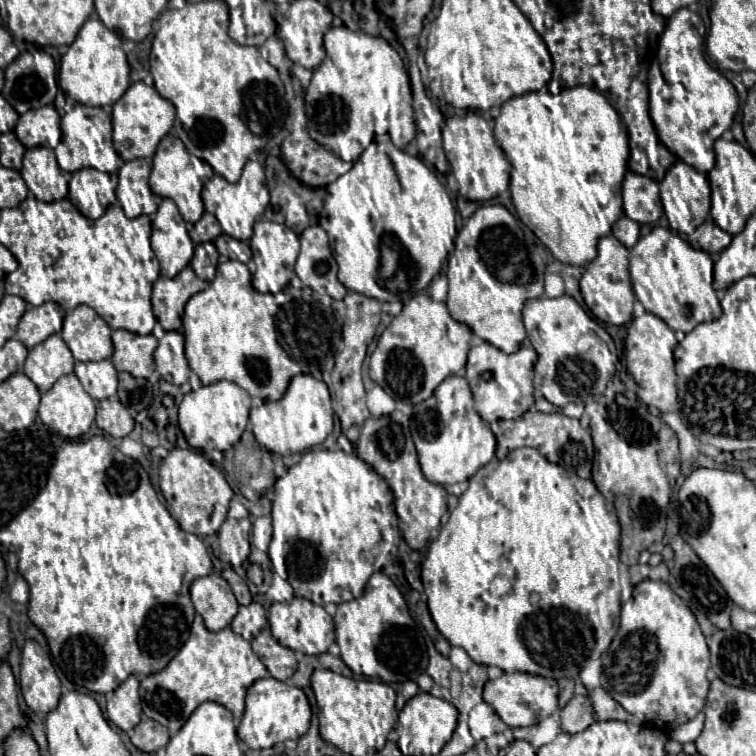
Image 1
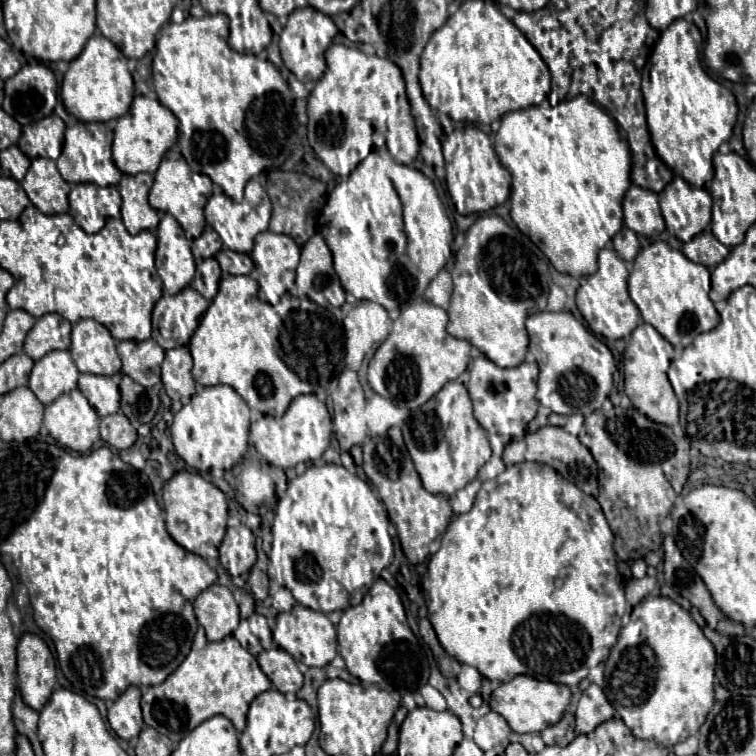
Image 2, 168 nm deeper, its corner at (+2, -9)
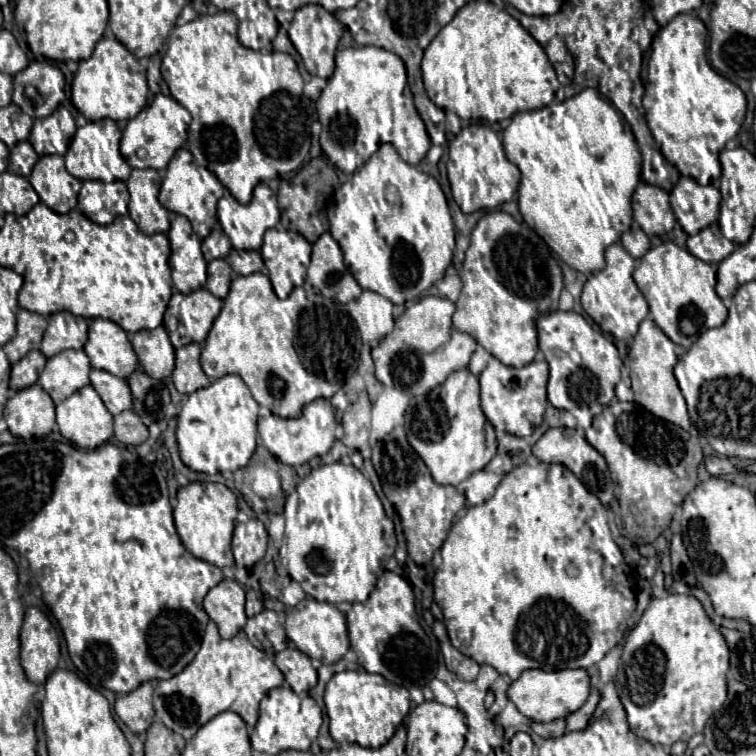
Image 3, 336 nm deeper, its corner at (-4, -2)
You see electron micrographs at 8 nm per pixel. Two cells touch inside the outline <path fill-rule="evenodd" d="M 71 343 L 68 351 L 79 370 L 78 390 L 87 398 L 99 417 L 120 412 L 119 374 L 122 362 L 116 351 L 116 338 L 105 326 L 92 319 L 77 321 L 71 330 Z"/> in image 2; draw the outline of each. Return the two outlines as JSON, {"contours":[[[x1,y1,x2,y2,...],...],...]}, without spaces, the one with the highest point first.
{"contours":[[[92,319,77,321,71,330,68,351,79,373,119,376,122,362,116,351,116,338,105,326]],[[80,373,78,390,87,398,99,417,120,412,119,376]]]}

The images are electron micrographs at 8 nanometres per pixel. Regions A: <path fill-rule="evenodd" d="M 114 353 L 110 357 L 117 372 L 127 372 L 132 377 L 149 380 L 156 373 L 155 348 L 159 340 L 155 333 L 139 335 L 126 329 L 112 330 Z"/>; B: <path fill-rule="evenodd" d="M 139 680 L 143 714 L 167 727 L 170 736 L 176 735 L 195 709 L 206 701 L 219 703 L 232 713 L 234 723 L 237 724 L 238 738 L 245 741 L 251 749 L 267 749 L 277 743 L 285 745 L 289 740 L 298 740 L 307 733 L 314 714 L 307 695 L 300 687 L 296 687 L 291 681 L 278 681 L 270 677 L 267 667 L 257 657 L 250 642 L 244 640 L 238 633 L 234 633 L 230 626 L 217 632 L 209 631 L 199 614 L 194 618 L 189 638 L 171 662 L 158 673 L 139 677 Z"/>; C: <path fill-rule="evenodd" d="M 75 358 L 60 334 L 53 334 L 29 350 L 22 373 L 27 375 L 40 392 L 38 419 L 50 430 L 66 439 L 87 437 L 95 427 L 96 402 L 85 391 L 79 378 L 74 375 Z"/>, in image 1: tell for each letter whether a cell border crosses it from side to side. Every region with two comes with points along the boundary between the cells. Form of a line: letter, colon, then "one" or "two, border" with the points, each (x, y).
A: one
B: two, border (269, 676), (259, 678), (246, 691), (244, 711), (237, 725)
C: two, border (73, 373), (64, 374), (40, 394)

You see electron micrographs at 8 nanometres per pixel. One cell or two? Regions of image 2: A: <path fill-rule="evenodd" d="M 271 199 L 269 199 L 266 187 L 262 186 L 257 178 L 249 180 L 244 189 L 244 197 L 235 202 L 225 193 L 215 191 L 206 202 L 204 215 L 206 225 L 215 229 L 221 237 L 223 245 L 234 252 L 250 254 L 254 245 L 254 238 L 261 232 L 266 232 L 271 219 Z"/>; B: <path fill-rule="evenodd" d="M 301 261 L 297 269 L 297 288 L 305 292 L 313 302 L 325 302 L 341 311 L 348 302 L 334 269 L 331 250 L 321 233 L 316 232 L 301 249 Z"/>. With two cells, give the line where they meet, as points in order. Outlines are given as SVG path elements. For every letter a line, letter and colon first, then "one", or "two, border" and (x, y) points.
A: one
B: one

